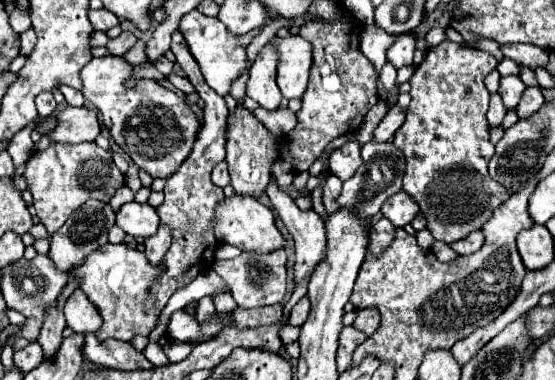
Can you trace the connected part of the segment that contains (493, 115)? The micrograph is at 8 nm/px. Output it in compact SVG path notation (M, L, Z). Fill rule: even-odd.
M495 93L490 96L489 110L487 119L490 127L497 127L502 124L505 115L499 115L499 94Z

